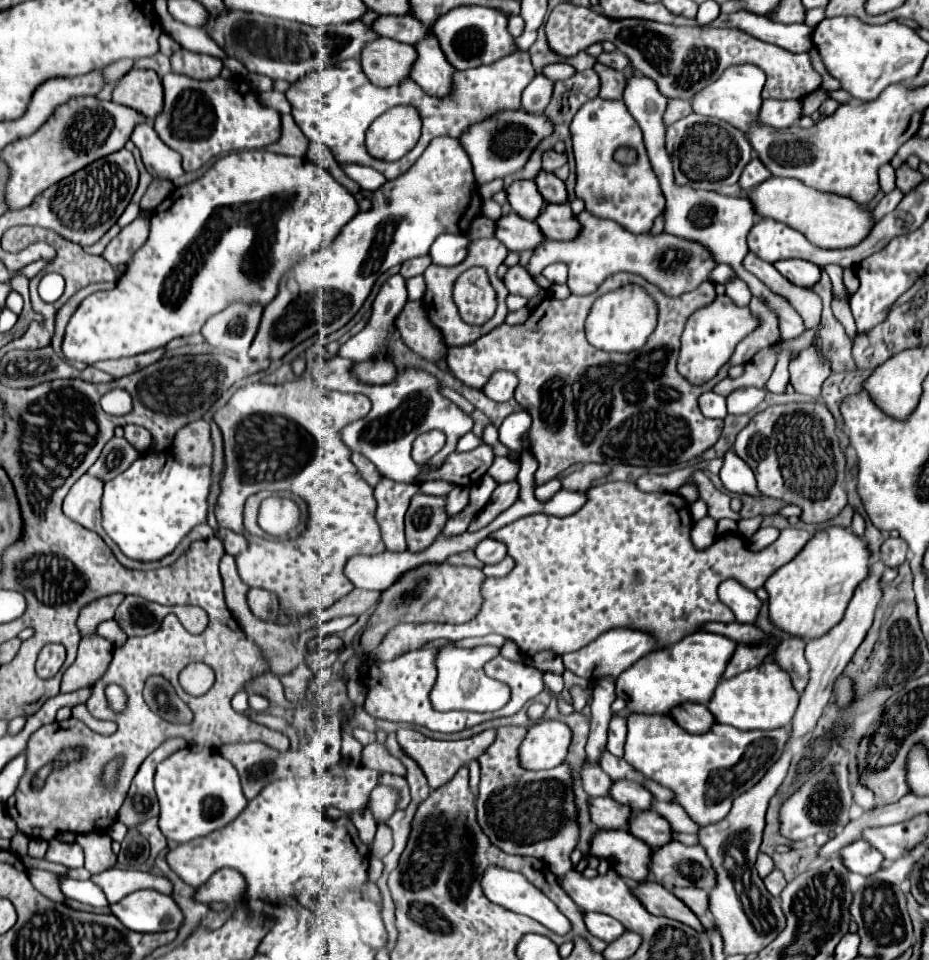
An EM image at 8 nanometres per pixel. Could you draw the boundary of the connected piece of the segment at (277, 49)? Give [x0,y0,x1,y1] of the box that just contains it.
[207,11,379,83]

